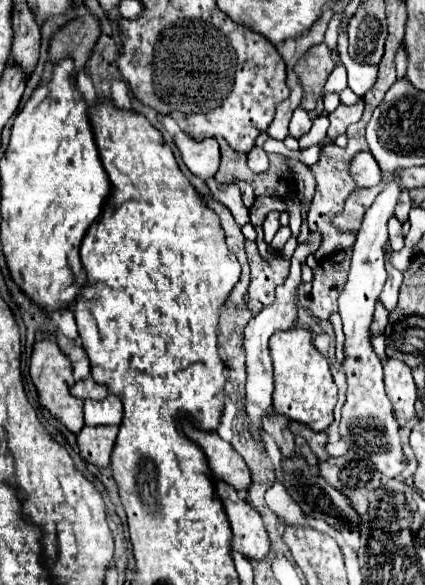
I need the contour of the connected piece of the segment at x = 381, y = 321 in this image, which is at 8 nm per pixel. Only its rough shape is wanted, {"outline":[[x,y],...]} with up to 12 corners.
{"outline":[[380,300],[375,305],[370,339],[384,334],[388,312]]}

